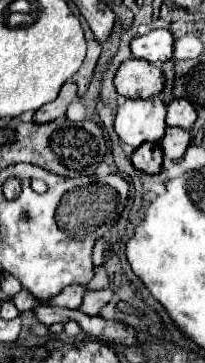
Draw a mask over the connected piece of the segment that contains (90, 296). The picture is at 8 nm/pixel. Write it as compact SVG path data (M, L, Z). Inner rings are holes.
M109 289L103 291L87 291L83 297L83 303L77 307L77 311L87 313L87 315L99 315L101 307L105 307L111 301L113 293L109 293Z

